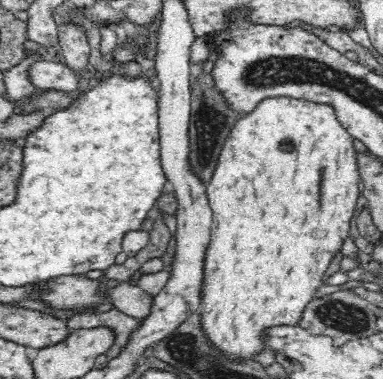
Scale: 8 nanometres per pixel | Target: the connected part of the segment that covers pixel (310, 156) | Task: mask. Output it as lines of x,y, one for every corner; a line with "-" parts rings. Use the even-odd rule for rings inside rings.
264,98
258,102
258,106
250,112
238,118
232,127
230,135
220,152
220,156
214,169
212,178
206,187
206,196
210,208
213,210
213,222
211,226
211,239
204,257
204,284
202,284
202,308
201,327
207,339
221,350
228,358
236,362
250,360
260,354
265,348
264,330
272,326
298,326
305,306
314,300
314,294
319,286
322,286
325,270
332,262
335,254
341,251
340,246
348,238
350,232
350,220
354,214
356,204
361,204
360,175
357,169
357,152
353,146
354,138
338,122
333,106
329,104
316,104
309,100
297,98

